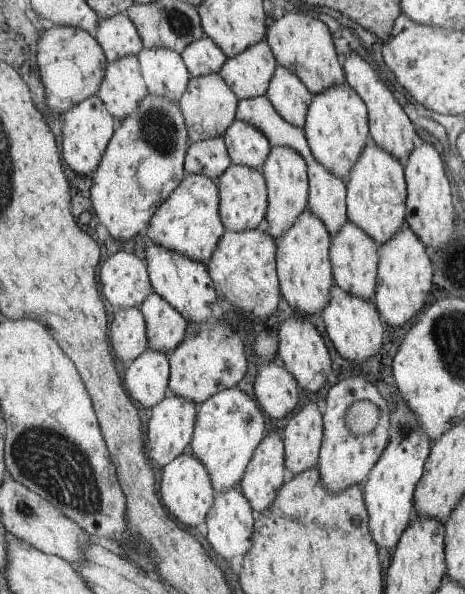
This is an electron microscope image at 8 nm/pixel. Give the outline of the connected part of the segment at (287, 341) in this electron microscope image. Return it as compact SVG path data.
M299 314L297 318L284 320L277 328L278 343L278 362L285 365L291 373L294 374L295 381L303 386L303 390L307 392L317 392L327 382L327 376L331 372L331 358L329 358L329 350L323 342L323 338L319 336L319 332L315 330L315 326L311 324L308 318Z

